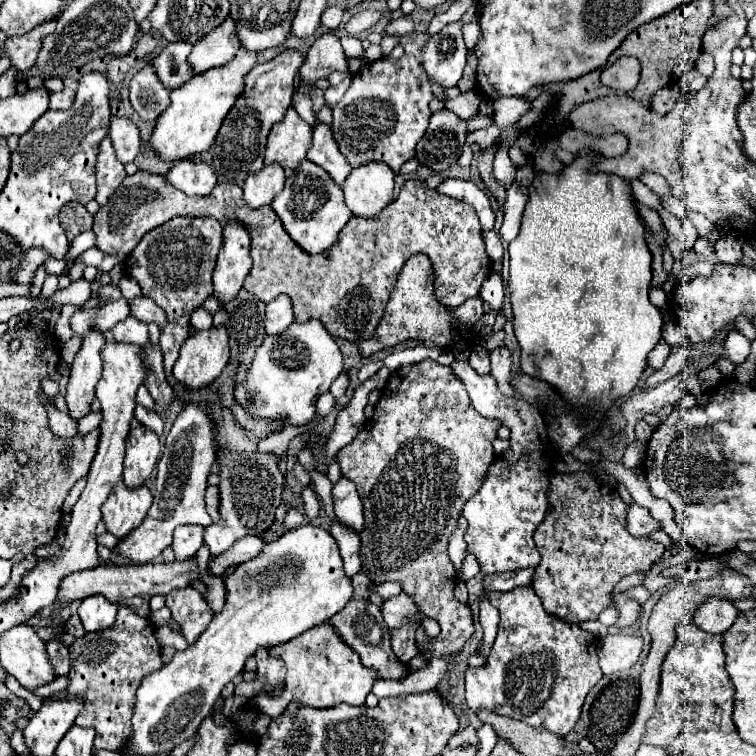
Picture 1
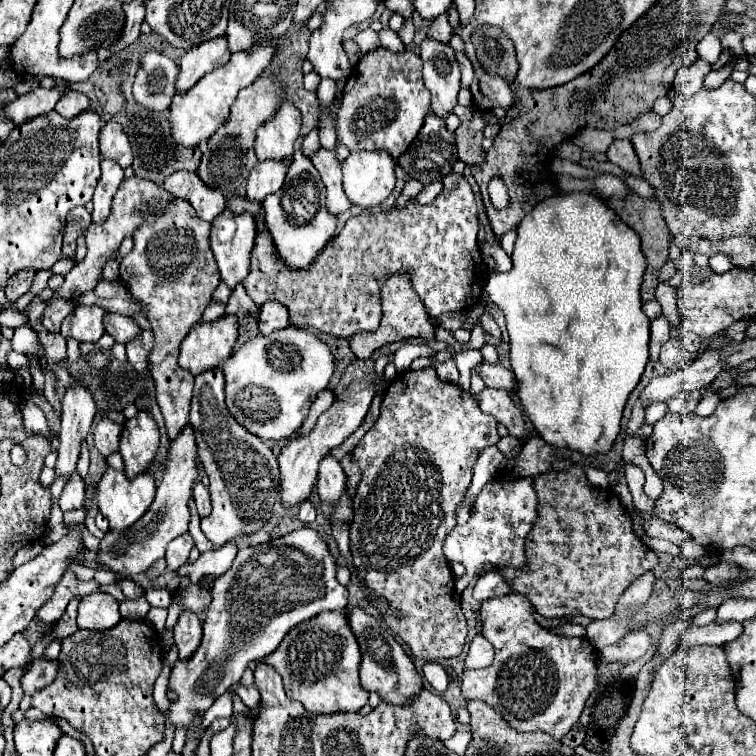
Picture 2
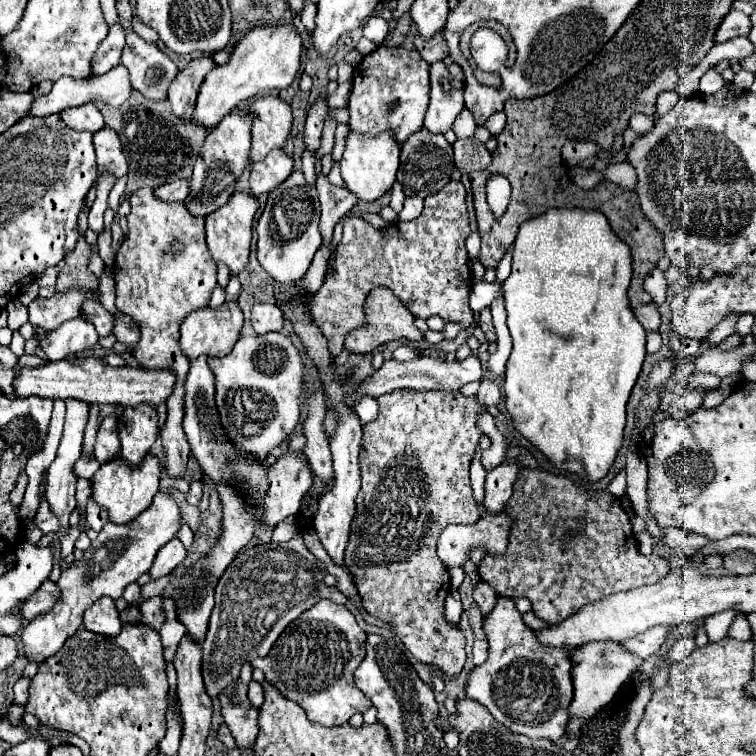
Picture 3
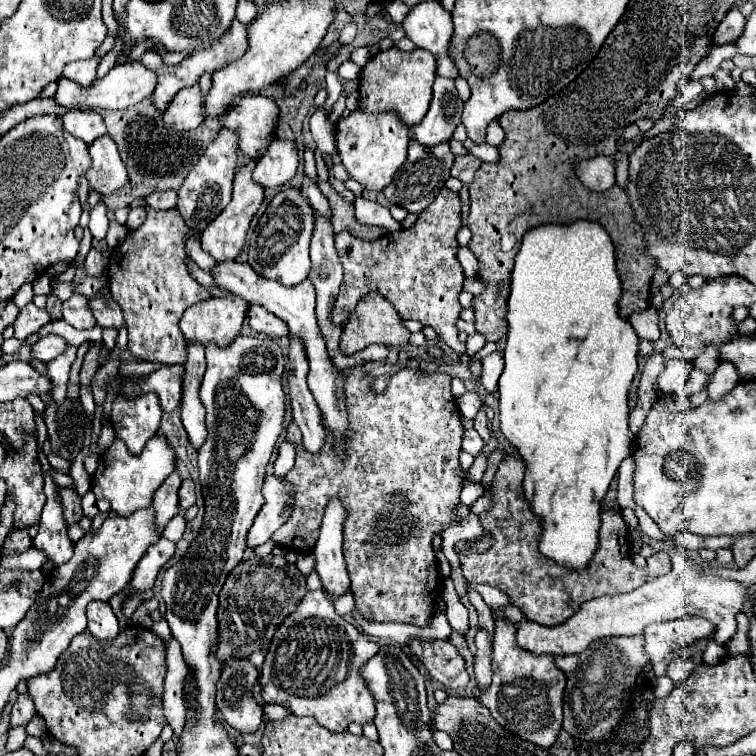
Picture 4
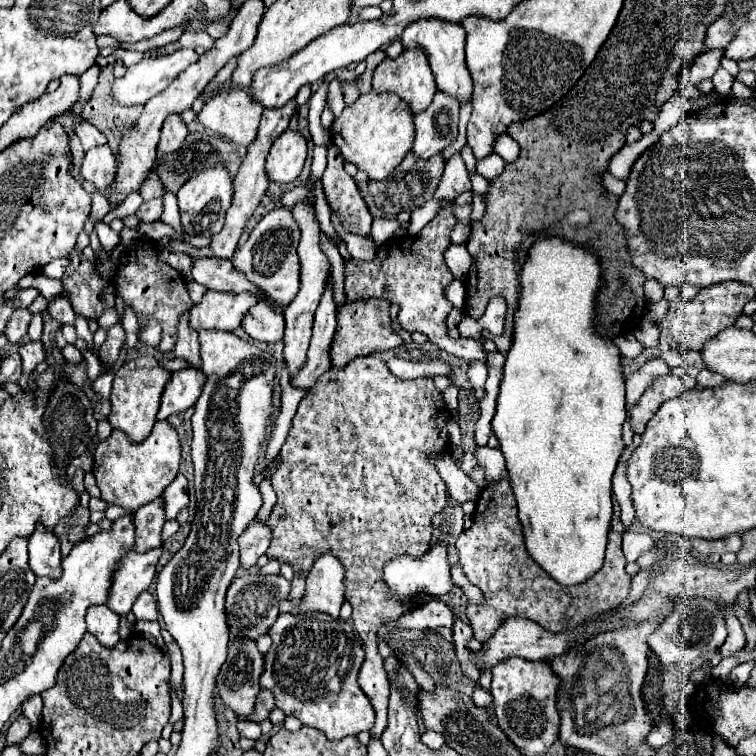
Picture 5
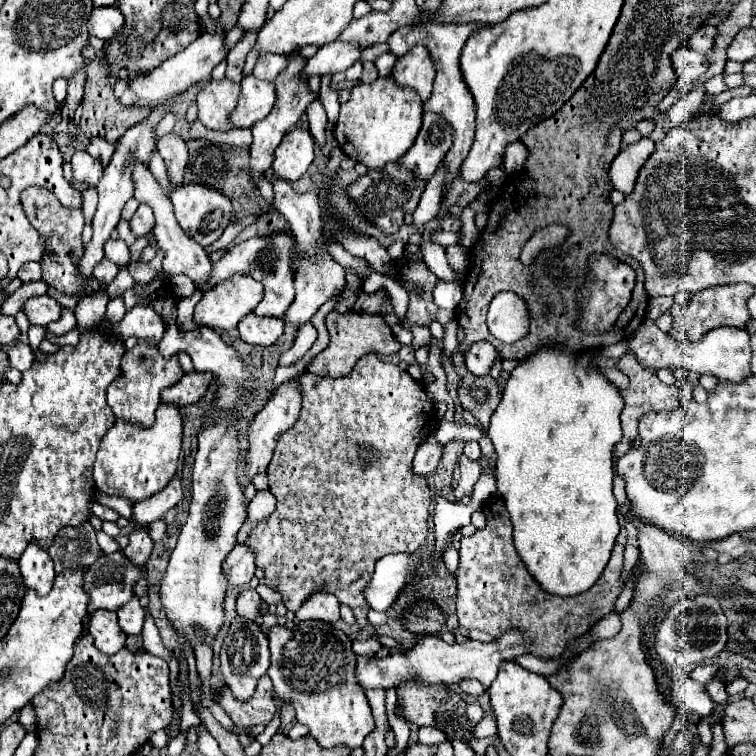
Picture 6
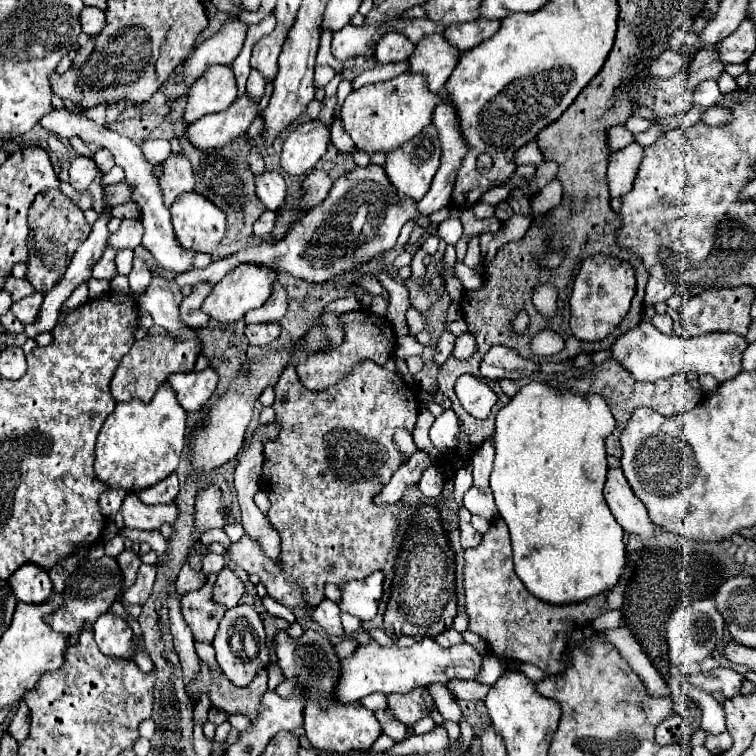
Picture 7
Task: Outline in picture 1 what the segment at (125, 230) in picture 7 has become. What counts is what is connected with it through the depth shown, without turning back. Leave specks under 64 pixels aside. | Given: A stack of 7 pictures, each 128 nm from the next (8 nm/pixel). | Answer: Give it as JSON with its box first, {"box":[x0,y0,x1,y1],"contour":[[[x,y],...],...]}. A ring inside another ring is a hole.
{"box":[168,160,216,196],"contour":[[[182,160],[168,172],[168,180],[188,196],[208,196],[216,184],[216,172],[202,160]]]}

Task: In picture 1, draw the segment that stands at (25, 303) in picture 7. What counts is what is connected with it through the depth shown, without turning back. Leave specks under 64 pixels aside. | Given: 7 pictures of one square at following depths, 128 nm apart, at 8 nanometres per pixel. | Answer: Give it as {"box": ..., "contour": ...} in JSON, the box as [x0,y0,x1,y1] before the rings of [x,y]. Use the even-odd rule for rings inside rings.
{"box":[112,316,148,346],"contour":[[[128,316],[128,320],[122,320],[120,324],[116,324],[112,328],[112,332],[114,332],[116,342],[130,342],[130,344],[138,344],[138,346],[148,344],[148,326],[146,326],[146,322],[138,320],[134,316]]]}

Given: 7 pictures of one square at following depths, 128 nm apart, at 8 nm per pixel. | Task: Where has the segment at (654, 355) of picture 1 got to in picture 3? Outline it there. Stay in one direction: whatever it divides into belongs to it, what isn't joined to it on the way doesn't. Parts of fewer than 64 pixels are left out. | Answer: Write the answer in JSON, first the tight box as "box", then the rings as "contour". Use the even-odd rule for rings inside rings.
{"box":[646,330,662,354],"contour":[[[656,330],[656,332],[646,332],[646,352],[648,354],[654,354],[658,352],[662,346],[662,334]]]}

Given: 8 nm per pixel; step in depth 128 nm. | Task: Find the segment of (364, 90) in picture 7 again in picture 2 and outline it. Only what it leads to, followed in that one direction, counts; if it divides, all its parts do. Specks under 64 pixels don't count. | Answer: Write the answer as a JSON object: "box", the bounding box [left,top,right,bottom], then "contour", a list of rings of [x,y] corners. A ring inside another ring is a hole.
{"box":[344,152,396,208],"contour":[[[354,152],[344,160],[344,192],[358,208],[380,206],[394,190],[396,162],[388,152]]]}

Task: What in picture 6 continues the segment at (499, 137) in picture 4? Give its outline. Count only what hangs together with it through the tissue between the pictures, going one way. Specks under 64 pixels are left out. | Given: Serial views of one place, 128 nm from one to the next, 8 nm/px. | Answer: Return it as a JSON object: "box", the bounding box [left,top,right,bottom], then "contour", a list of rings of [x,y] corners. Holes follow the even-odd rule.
{"box":[504,142,526,174],"contour":[[[512,142],[506,146],[504,150],[504,170],[508,174],[516,174],[522,170],[524,162],[526,162],[526,146],[522,142]]]}

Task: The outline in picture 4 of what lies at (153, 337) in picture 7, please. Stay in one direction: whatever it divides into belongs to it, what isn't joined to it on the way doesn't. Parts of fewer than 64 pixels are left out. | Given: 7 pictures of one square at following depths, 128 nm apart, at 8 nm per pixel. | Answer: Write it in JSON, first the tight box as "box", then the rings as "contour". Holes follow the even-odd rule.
{"box":[110,394,162,454],"contour":[[[156,394],[124,398],[118,396],[112,406],[110,424],[132,454],[140,454],[146,442],[158,432],[162,408]]]}

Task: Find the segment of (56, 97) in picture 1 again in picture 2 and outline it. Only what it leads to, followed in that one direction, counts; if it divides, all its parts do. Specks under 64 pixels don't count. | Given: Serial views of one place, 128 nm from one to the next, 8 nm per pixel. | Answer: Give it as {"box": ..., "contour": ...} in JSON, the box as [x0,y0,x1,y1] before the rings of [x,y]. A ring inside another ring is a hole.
{"box":[56,90,90,118],"contour":[[[68,90],[60,98],[60,102],[56,104],[56,112],[60,112],[64,118],[74,118],[78,112],[82,112],[88,106],[90,106],[90,100],[84,94],[74,92],[74,90]]]}

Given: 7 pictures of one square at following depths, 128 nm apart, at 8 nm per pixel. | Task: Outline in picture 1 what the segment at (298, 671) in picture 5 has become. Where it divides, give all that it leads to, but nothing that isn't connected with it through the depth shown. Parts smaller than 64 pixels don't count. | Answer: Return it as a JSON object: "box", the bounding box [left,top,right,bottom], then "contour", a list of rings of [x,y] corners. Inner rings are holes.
{"box":[270,624,378,708],"contour":[[[320,624],[292,638],[290,642],[270,648],[272,656],[280,656],[286,662],[286,692],[280,698],[280,704],[286,706],[290,700],[300,702],[302,706],[312,708],[332,708],[340,702],[360,706],[364,704],[368,692],[378,680],[372,668],[364,668],[356,652],[352,652],[330,628],[330,624]]]}

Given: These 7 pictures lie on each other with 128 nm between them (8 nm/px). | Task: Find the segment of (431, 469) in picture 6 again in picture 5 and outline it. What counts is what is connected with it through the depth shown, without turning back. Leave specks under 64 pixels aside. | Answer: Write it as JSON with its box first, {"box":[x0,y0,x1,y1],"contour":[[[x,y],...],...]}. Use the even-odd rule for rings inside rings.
{"box":[436,456,480,506],"contour":[[[442,456],[436,462],[436,470],[440,472],[442,480],[448,486],[448,494],[452,496],[452,504],[454,506],[462,506],[466,500],[476,500],[480,488],[472,482],[472,478],[454,464],[454,460],[450,456]]]}

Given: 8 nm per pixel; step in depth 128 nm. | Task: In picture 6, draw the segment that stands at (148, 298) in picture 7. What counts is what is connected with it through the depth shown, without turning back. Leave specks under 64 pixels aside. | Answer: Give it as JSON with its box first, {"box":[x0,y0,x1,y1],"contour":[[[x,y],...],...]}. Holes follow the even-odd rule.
{"box":[158,298,256,652],"contour":[[[166,298],[164,320],[168,322],[166,332],[158,344],[158,350],[164,358],[172,358],[178,350],[184,350],[192,356],[196,370],[206,370],[216,376],[214,388],[214,410],[212,424],[202,424],[198,430],[198,452],[192,472],[192,502],[188,520],[180,532],[178,544],[168,560],[166,574],[160,582],[160,600],[164,612],[176,630],[176,634],[186,638],[186,644],[194,652],[200,642],[214,644],[220,628],[224,626],[224,596],[228,588],[228,576],[224,576],[222,564],[226,556],[236,546],[238,530],[242,528],[248,516],[248,500],[240,486],[240,442],[238,426],[240,412],[254,402],[256,392],[250,388],[254,384],[254,372],[244,362],[234,346],[228,346],[220,334],[212,328],[198,328],[178,336],[176,328],[176,300]]]}

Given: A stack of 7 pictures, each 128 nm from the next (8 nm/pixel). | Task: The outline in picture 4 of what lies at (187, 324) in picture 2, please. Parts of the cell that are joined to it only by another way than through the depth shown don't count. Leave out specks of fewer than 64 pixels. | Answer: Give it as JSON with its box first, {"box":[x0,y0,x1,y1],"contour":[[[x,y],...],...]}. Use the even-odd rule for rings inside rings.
{"box":[110,204,210,530],"contour":[[[148,204],[142,208],[146,210],[144,224],[128,232],[122,246],[116,246],[110,254],[110,292],[124,312],[128,350],[134,358],[154,364],[184,364],[186,340],[178,328],[178,320],[188,306],[210,298],[210,290],[198,284],[188,270],[186,240],[200,236],[184,224],[176,208],[164,212],[152,210]],[[176,468],[154,494],[152,506],[156,510],[156,522],[158,522],[160,530],[170,522],[170,518],[174,514],[178,514],[178,490],[180,490],[180,484],[182,484],[182,478],[180,478],[180,472]]]}

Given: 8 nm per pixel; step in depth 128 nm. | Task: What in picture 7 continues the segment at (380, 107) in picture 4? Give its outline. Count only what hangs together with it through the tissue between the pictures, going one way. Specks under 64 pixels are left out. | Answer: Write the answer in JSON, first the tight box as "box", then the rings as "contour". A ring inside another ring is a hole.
{"box":[408,34,458,94],"contour":[[[442,34],[424,36],[414,54],[408,58],[408,70],[424,74],[430,92],[438,94],[458,62],[458,50],[450,46]]]}

